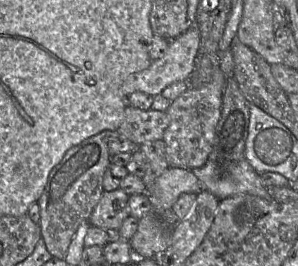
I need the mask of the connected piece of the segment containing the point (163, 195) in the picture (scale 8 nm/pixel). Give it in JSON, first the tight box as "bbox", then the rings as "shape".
{"bbox":[146,168,202,210],"shape":[[[168,168],[146,191],[154,210],[172,209],[180,195],[197,194],[202,189],[199,179],[191,170]]]}

